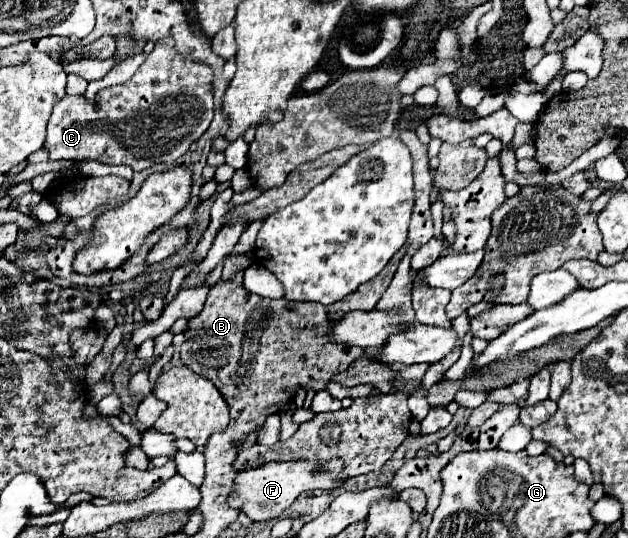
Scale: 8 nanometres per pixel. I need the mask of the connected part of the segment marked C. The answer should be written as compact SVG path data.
M161 39L127 83L99 91L93 101L85 101L83 95L65 95L53 109L43 147L49 153L49 159L129 165L133 171L149 169L155 163L175 163L191 147L191 143L207 131L213 119L211 81L211 67L183 59L173 49L173 39Z

